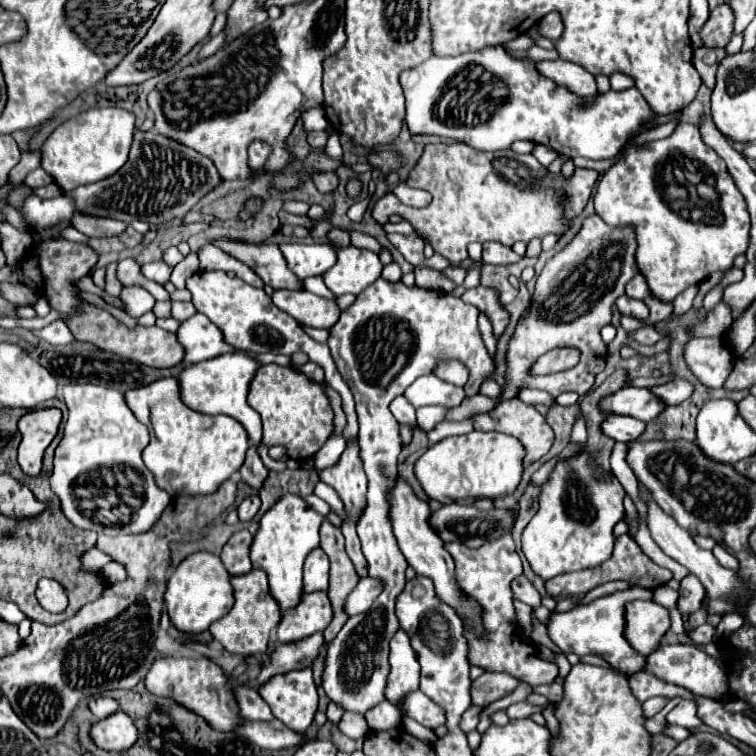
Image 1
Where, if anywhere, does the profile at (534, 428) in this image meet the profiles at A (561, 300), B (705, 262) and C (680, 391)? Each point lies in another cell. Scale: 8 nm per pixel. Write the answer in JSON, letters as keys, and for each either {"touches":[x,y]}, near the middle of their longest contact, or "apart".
{"A":{"touches":[509,397]},"B":"apart","C":"apart"}

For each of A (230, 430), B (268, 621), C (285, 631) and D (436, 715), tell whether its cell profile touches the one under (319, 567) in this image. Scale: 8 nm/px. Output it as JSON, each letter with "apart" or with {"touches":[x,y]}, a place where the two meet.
{"A":"apart","B":"apart","C":{"touches":[314,591]},"D":"apart"}

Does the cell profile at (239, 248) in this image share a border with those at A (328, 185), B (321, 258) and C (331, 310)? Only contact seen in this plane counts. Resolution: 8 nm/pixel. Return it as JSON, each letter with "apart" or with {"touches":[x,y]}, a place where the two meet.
{"A":"apart","B":{"touches":[287,265]},"C":{"touches":[289,289]}}

